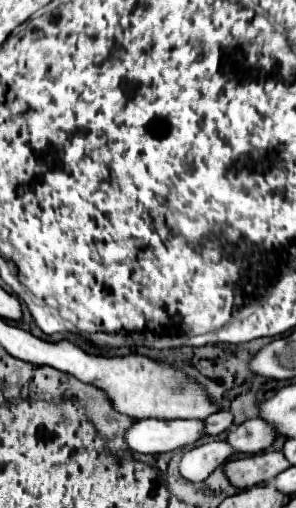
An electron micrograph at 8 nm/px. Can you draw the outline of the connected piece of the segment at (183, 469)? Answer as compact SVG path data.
M208 442L202 446L190 448L180 460L180 474L190 482L206 480L216 468L232 460L236 450L226 442Z

